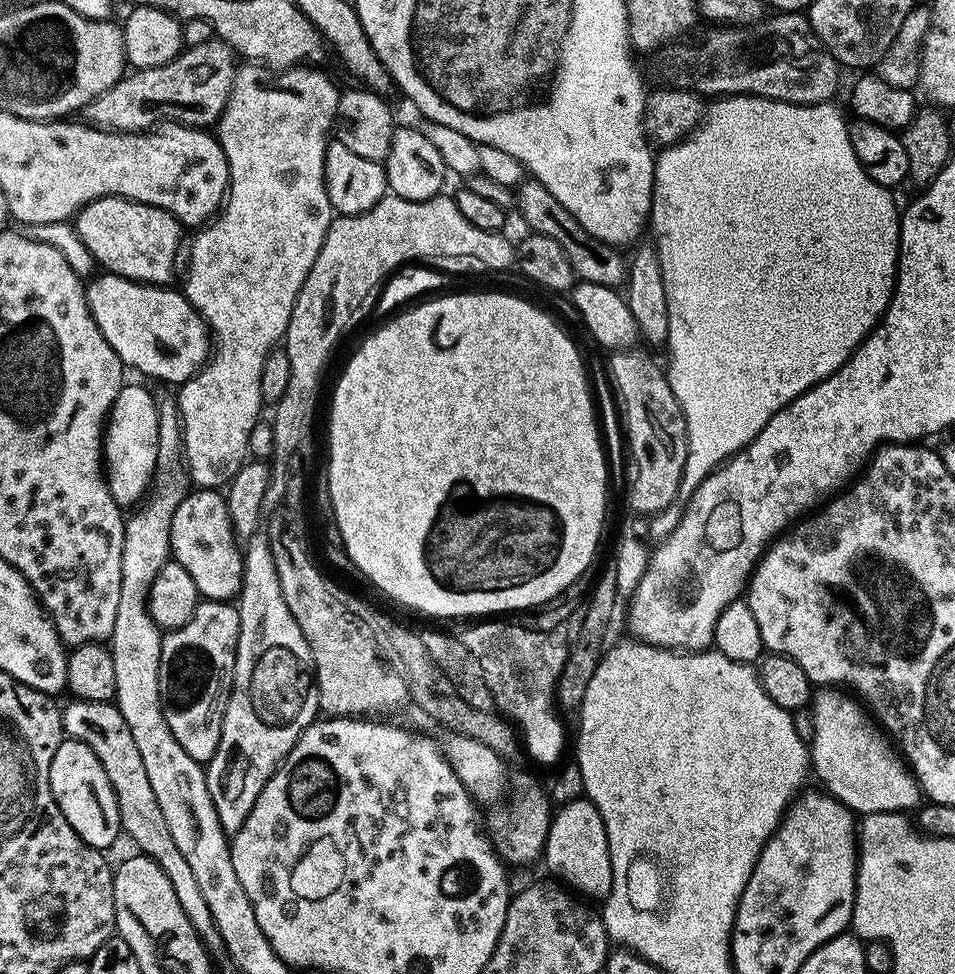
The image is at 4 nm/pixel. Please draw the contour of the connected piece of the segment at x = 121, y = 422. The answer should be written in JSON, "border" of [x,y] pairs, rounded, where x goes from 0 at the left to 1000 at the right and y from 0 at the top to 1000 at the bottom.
{"border":[[[137,396],[127,398],[124,409],[117,414],[107,449],[107,479],[115,507],[127,520],[140,516],[147,508],[150,510],[160,496],[165,458],[164,418],[164,408],[159,408],[151,398]]]}

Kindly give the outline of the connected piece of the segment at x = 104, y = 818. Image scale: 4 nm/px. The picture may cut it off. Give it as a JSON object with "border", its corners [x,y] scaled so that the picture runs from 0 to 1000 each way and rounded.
{"border":[[[69,758],[58,771],[52,801],[58,822],[79,854],[96,871],[113,873],[128,851],[121,816],[101,774],[89,763]]]}

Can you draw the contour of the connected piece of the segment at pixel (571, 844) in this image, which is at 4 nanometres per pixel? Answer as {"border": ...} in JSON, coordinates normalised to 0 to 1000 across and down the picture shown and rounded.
{"border":[[[615,819],[585,826],[581,831],[578,847],[574,849],[568,883],[569,886],[574,886],[575,893],[583,899],[579,900],[590,906],[596,913],[604,917],[613,916],[607,917],[613,921],[635,922],[639,919],[641,916],[639,864],[635,860],[635,848],[630,844],[630,836],[626,836],[626,828],[622,828]]]}

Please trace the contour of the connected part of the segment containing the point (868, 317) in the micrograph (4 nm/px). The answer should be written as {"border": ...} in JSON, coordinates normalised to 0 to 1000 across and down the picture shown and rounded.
{"border":[[[763,99],[761,101],[751,102],[747,107],[750,108],[747,111],[745,108],[743,116],[740,118],[737,126],[719,144],[714,144],[711,148],[696,151],[692,155],[695,156],[692,160],[690,157],[689,163],[687,164],[687,190],[683,192],[681,234],[682,237],[683,234],[687,237],[685,249],[688,261],[691,263],[697,310],[701,314],[701,345],[697,357],[704,360],[704,375],[698,375],[697,385],[702,396],[706,400],[706,409],[710,409],[710,413],[712,414],[712,420],[716,426],[718,441],[720,443],[718,478],[714,487],[714,495],[710,499],[710,510],[716,515],[725,510],[725,506],[741,490],[742,485],[757,476],[762,469],[771,467],[775,461],[782,458],[798,441],[798,437],[802,437],[802,433],[806,433],[806,429],[810,429],[810,425],[815,425],[815,421],[819,421],[824,415],[830,415],[841,402],[848,400],[857,392],[864,390],[869,384],[873,384],[892,367],[892,360],[909,346],[909,342],[921,332],[926,320],[930,317],[934,300],[938,297],[938,266],[942,260],[942,218],[940,217],[940,213],[938,214],[937,203],[934,202],[937,200],[919,187],[915,187],[915,183],[911,183],[911,179],[907,179],[907,175],[903,170],[903,166],[896,157],[896,145],[894,143],[893,132],[888,132],[888,123],[875,112],[876,108],[874,106],[828,107],[827,105],[819,105],[818,103],[807,103],[801,99]]]}

